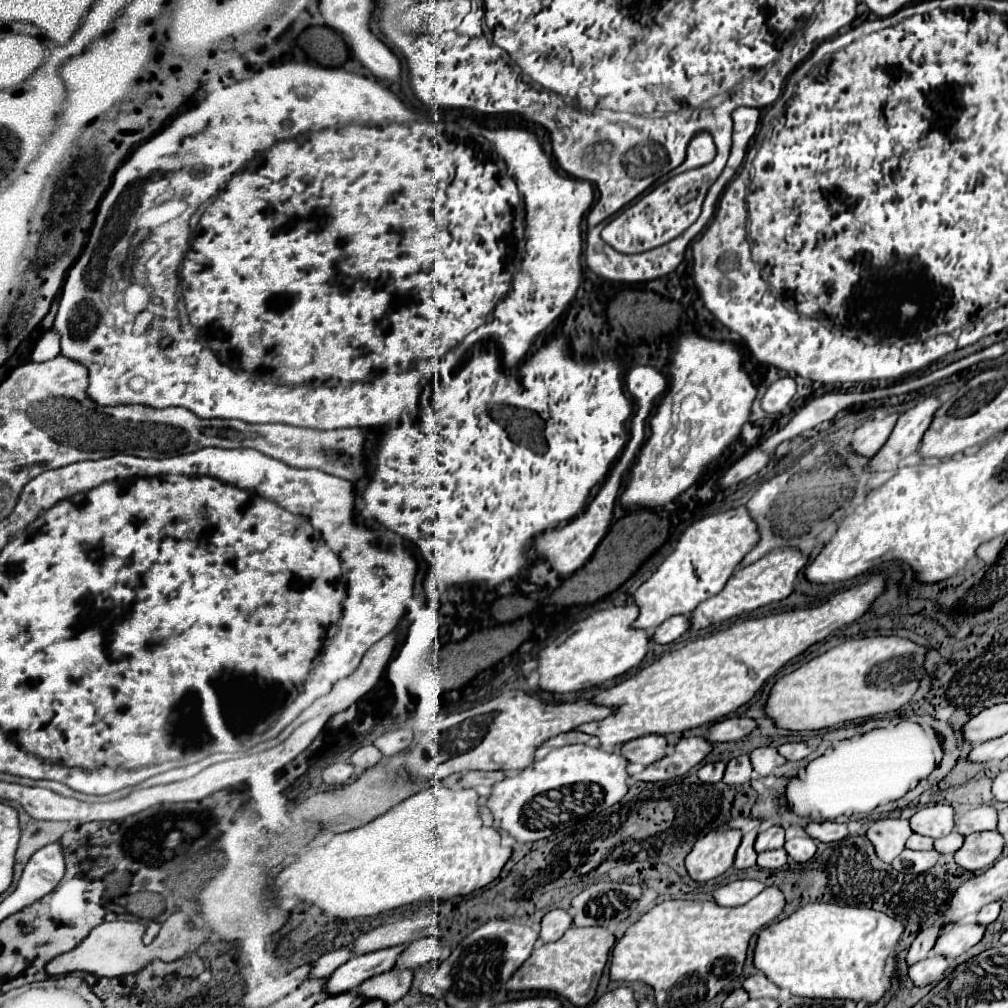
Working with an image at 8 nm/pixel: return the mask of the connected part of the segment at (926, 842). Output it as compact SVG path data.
M913 833L913 835L907 839L905 847L907 847L907 849L913 849L913 851L929 851L929 849L933 849L933 839Z

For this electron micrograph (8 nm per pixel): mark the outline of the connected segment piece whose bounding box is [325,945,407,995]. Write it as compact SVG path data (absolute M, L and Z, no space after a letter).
M407 945L403 947L389 947L385 951L373 951L373 953L365 953L365 955L359 955L359 957L351 957L345 965L341 965L339 969L335 969L329 979L327 979L327 985L325 985L325 991L327 995L337 995L337 993L345 993L345 991L353 991L357 989L365 979L371 979L379 973L385 973L389 969L393 969L393 963L397 959L397 955L401 955L401 951L405 949Z

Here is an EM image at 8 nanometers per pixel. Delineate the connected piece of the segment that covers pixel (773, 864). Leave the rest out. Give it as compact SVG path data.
M775 849L775 851L763 851L757 857L757 865L763 869L779 869L787 863L787 853L783 849Z

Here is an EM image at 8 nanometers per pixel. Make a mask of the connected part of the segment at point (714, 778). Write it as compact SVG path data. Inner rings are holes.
M707 763L699 769L699 779L705 783L719 783L725 773L725 763Z

